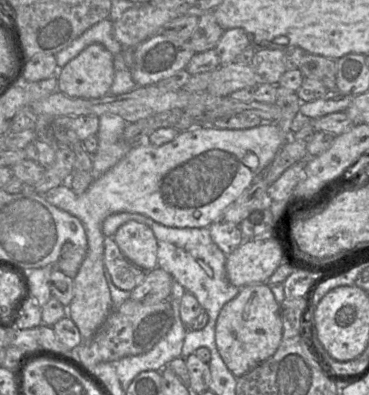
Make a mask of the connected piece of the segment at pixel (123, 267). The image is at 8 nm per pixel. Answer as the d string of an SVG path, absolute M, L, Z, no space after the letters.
M104 237L103 261L113 284L123 291L130 292L141 284L147 272L122 254L113 237Z

